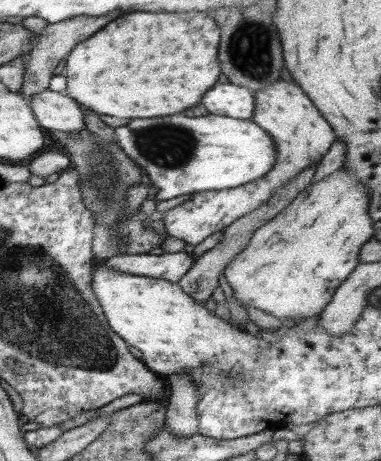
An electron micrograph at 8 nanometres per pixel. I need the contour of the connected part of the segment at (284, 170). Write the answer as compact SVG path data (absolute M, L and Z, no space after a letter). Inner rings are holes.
M278 78L274 84L266 84L260 90L256 90L254 92L254 114L250 120L256 122L260 128L264 128L270 134L270 138L276 146L274 168L268 174L264 174L262 178L248 182L246 186L238 186L234 190L192 194L192 198L188 202L184 202L172 210L166 210L162 224L164 224L164 230L170 234L170 238L180 238L186 244L196 248L206 236L210 236L218 230L224 230L234 220L238 220L244 214L262 206L270 198L270 194L276 186L290 180L294 174L302 172L302 168L310 166L312 162L320 160L330 150L332 142L336 140L332 126L326 122L326 118L322 118L318 108L302 92L302 88L298 84L294 84L294 80Z

